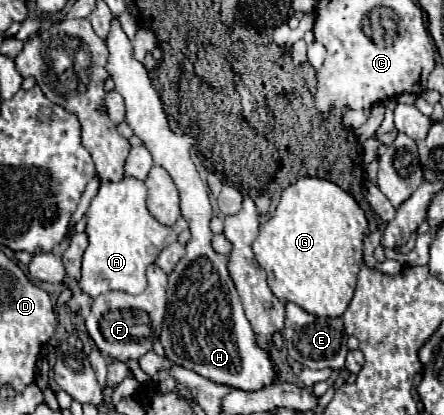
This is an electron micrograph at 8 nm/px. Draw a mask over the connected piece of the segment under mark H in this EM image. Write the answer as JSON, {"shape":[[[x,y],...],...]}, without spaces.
{"shape":[[[117,18],[111,20],[111,30],[107,34],[107,72],[115,82],[115,90],[125,98],[125,120],[133,128],[135,136],[143,140],[143,146],[151,152],[155,164],[163,166],[173,178],[181,194],[181,214],[189,222],[191,240],[187,242],[187,254],[169,274],[167,288],[167,314],[159,342],[163,346],[183,346],[189,352],[189,370],[231,388],[239,390],[261,390],[277,380],[277,364],[271,354],[261,348],[255,340],[255,332],[243,312],[241,298],[229,276],[227,256],[217,254],[211,246],[213,232],[209,222],[213,218],[207,186],[203,184],[191,156],[191,140],[175,134],[169,128],[169,118],[161,94],[149,76],[147,68],[133,58],[133,46],[127,34],[121,30]]]}

